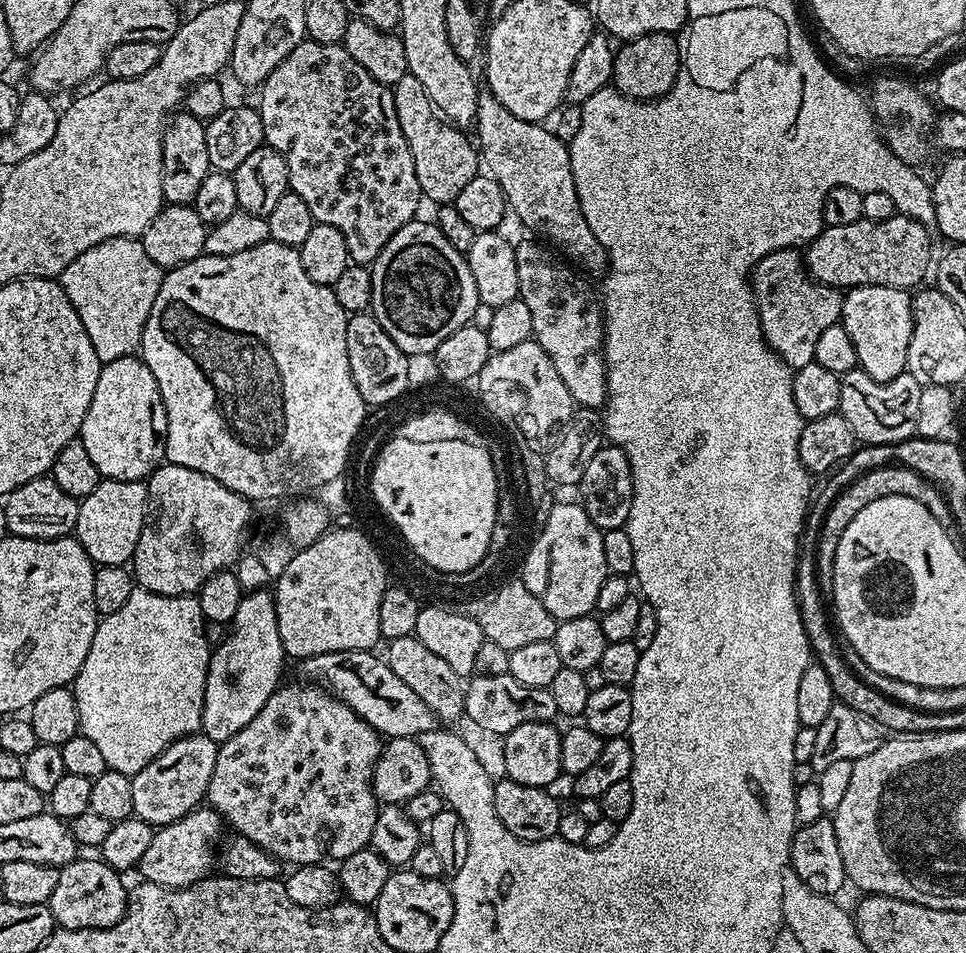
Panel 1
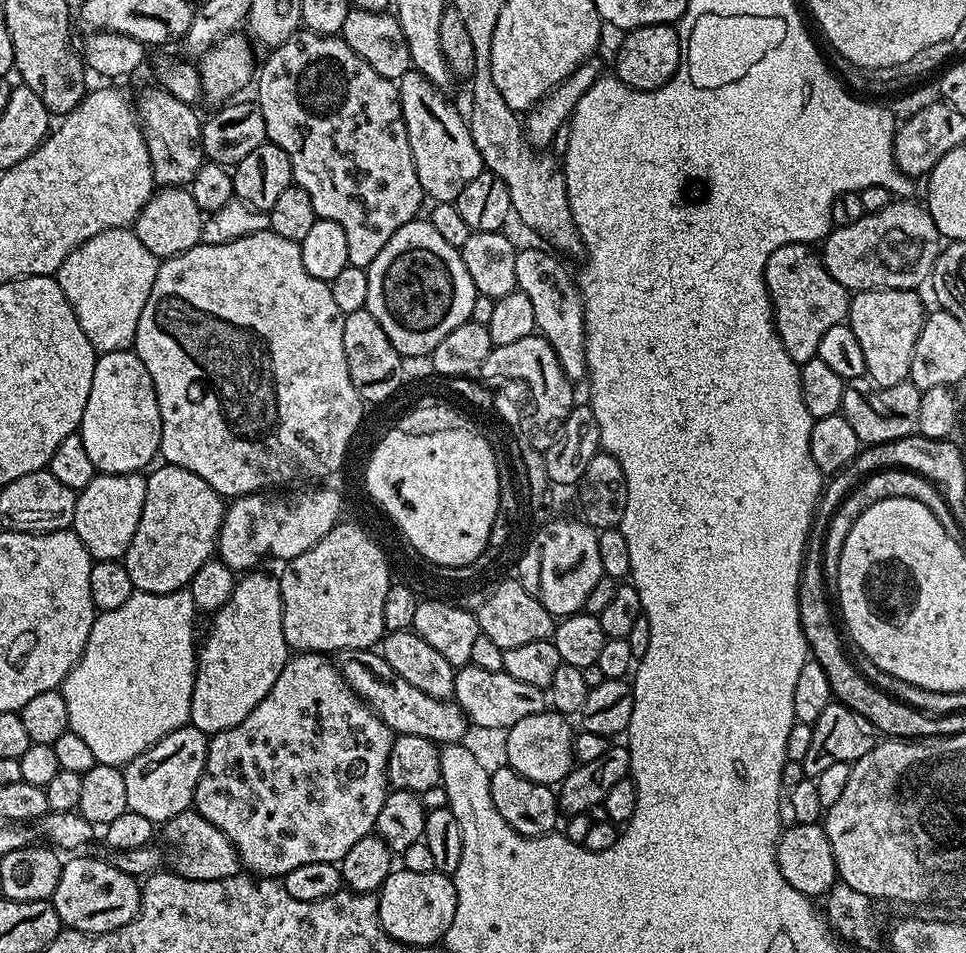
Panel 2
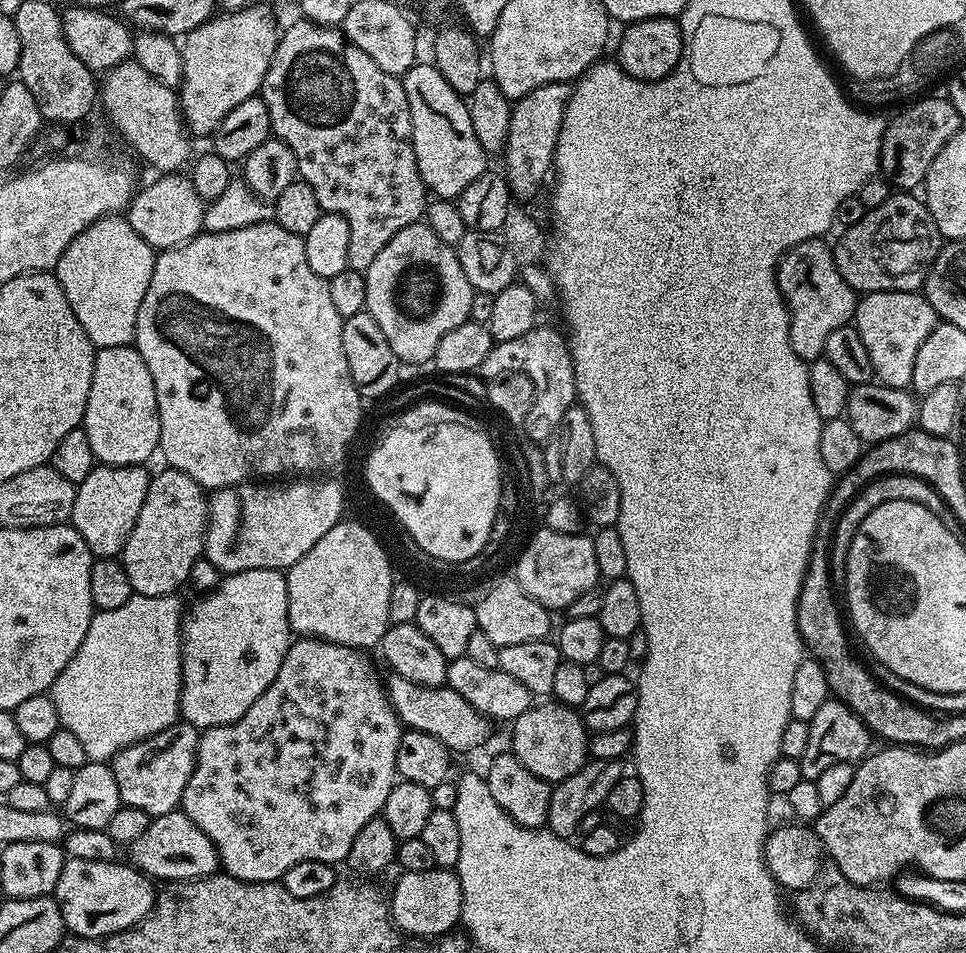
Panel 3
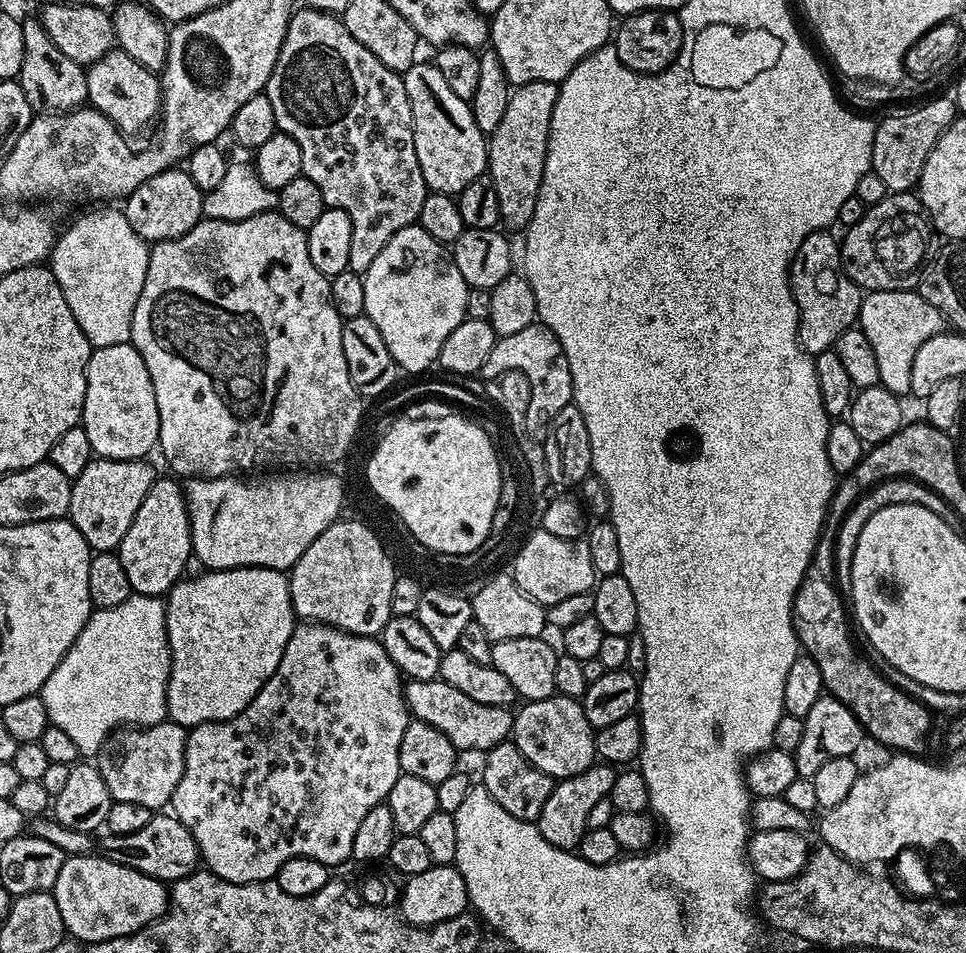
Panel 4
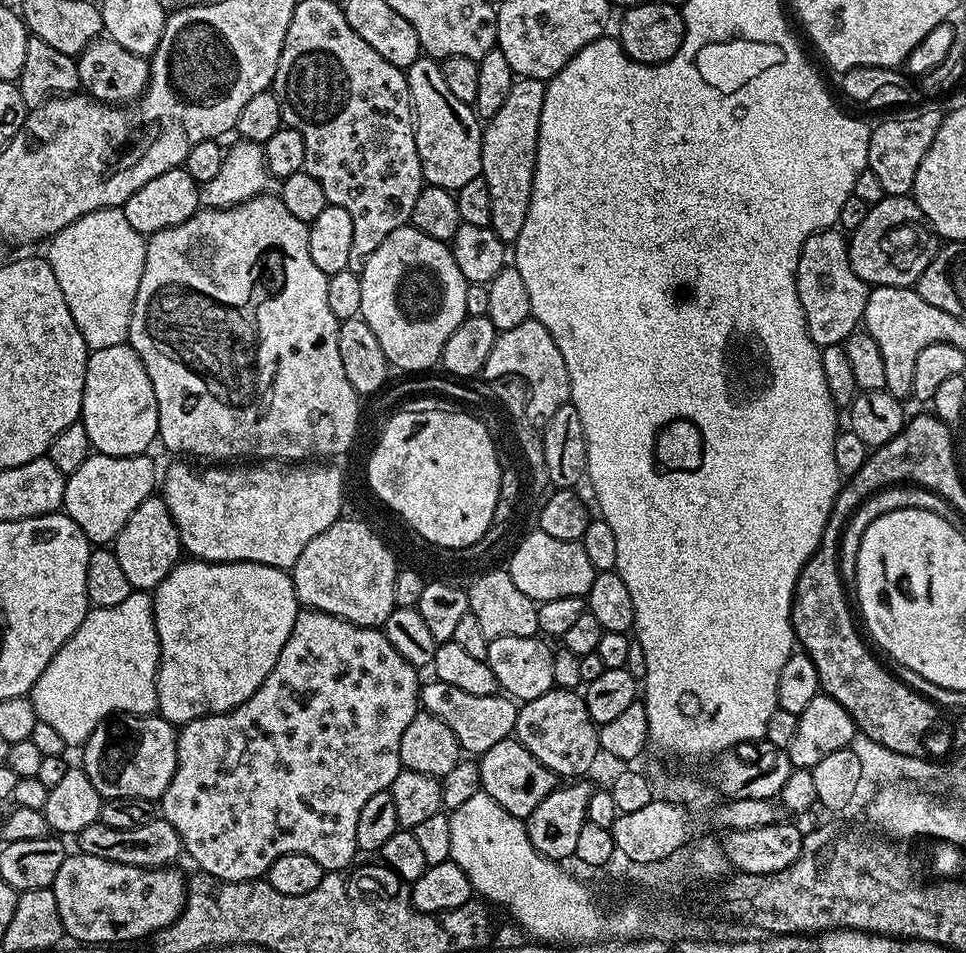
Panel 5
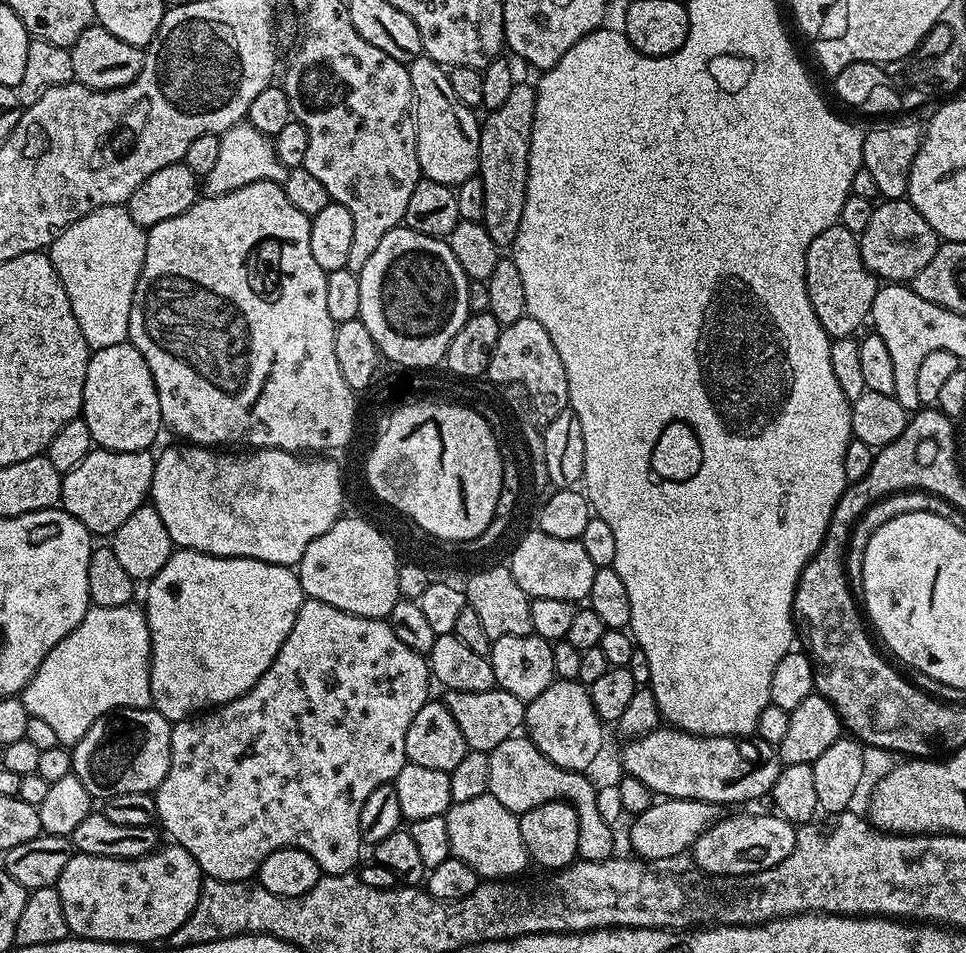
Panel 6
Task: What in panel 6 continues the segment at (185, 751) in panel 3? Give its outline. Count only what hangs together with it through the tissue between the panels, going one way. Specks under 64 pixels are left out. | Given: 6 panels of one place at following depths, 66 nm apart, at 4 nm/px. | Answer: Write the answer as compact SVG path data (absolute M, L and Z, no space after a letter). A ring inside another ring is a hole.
M149 706L146 708L117 708L115 712L107 712L102 718L82 734L82 738L71 749L72 775L86 786L86 790L94 798L113 796L114 794L134 794L135 792L155 793L156 787L166 778L166 770L170 770L170 738L173 721Z

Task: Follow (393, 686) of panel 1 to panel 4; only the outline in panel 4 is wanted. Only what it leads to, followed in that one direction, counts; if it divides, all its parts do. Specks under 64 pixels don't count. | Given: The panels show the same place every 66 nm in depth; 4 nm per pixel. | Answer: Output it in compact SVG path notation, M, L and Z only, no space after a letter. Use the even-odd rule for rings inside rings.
M408 680L404 685L404 700L408 703L409 713L415 719L442 730L450 742L461 753L489 752L494 746L505 743L512 734L513 713L502 706L486 706L486 702L474 702L466 694L461 694L450 682L441 680Z

